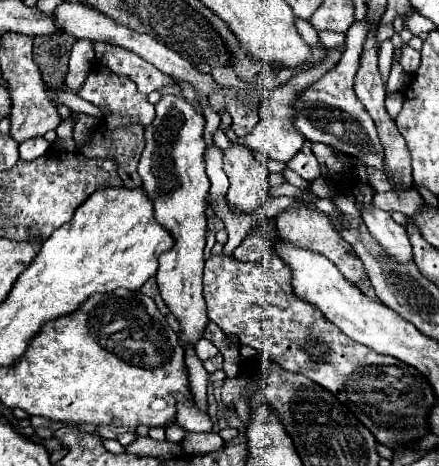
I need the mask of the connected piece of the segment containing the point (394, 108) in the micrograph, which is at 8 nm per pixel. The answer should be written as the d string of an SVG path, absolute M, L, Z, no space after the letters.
M401 92L386 95L385 106L388 114L394 119L401 110L404 103L404 96Z

